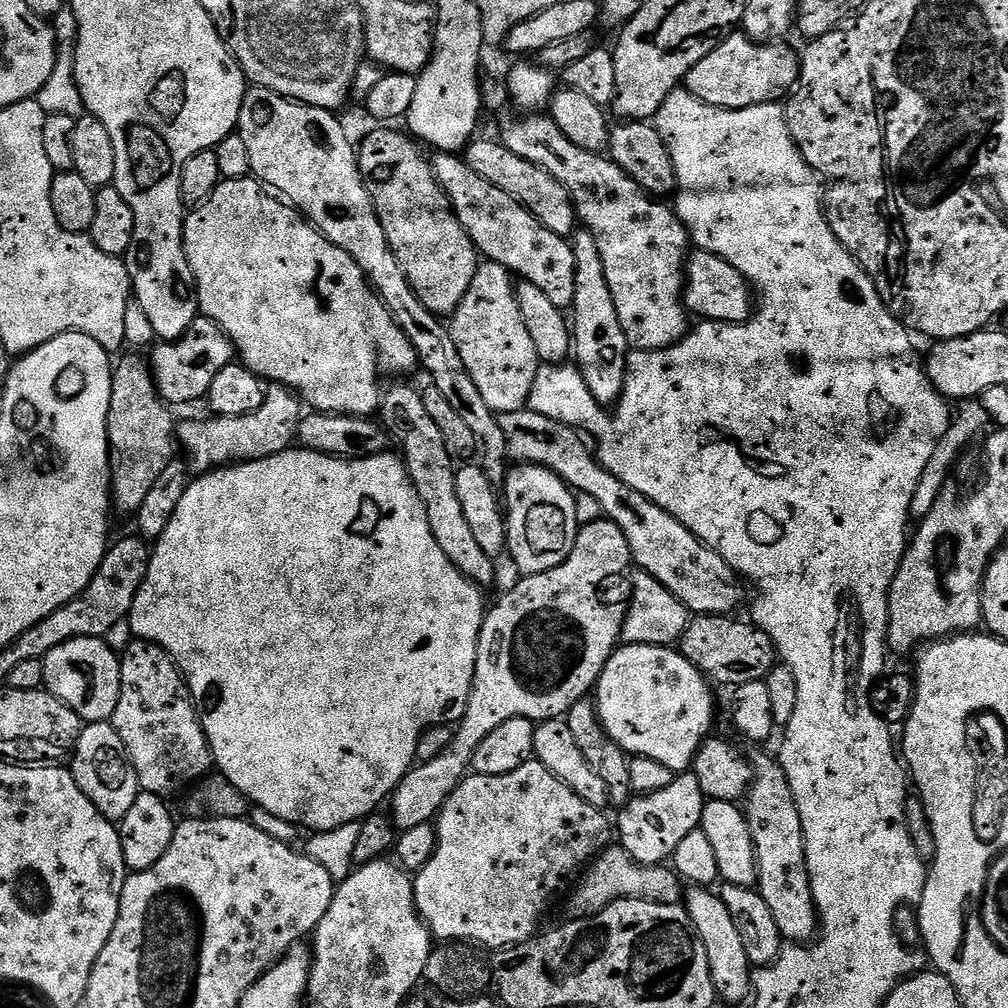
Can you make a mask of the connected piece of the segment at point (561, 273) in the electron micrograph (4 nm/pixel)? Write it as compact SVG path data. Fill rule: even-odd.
M437 151L430 163L436 180L444 187L444 193L456 211L458 222L462 222L466 234L470 234L476 243L476 251L481 257L485 261L500 263L513 277L538 286L538 290L543 290L554 306L571 309L576 273L571 243L565 237L554 234L554 230L546 230L546 226L542 226L506 190L498 190L498 186L486 182L482 174L474 174L467 159L451 152Z

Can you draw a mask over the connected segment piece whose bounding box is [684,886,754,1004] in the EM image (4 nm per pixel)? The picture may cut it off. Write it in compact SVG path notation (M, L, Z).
M704 886L689 887L684 894L684 905L691 921L694 922L699 940L706 948L711 981L714 982L717 997L723 1003L724 1001L728 1004L740 1004L743 1001L745 1003L754 990L754 972L730 910L726 909L726 904L722 902L719 893L712 892Z

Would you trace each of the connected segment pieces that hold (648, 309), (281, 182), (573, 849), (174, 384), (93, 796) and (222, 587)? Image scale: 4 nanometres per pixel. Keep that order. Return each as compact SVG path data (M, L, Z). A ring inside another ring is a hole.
M528 114L523 118L525 120L516 120L505 130L504 136L502 135L502 142L511 152L518 154L518 158L526 158L537 164L542 170L546 170L554 178L558 178L558 182L562 182L562 186L566 186L566 190L572 195L577 221L594 235L598 250L601 251L606 280L610 285L610 294L614 298L614 306L618 309L618 322L622 322L622 334L626 334L629 349L638 352L656 352L660 348L668 348L671 344L677 344L679 340L683 340L690 331L690 323L688 324L690 313L684 306L684 281L686 279L687 258L690 254L690 237L684 223L677 218L675 211L669 205L668 208L664 205L667 203L649 196L642 186L638 186L638 182L634 182L634 178L630 178L630 174L626 174L626 170L619 168L607 155L582 150L582 146L574 146L574 142L570 142L570 138L566 138L566 134L562 134L562 130L558 130L558 126L552 121L551 115Z
M256 86L245 91L238 134L250 153L251 175L283 197L327 240L346 250L346 254L358 262L364 277L414 346L419 367L432 375L431 387L448 399L474 434L479 455L484 455L482 467L486 478L490 478L496 489L503 489L510 471L510 457L498 415L486 406L481 391L467 372L454 346L449 325L422 306L406 278L406 270L402 270L398 258L394 258L394 250L390 250L386 230L382 230L382 222L360 173L357 145L354 140L352 144L336 116L339 115L335 111L287 100L269 88Z
M535 758L518 766L518 770L510 770L510 774L465 776L464 781L454 790L454 794L450 794L450 798L442 806L440 815L435 821L436 849L434 854L426 862L426 866L422 866L422 870L414 876L416 910L424 920L424 925L428 927L428 931L437 941L469 940L472 944L481 944L484 948L492 948L491 950L513 948L519 944L525 944L527 940L532 939L541 931L540 923L544 920L544 911L547 910L552 896L558 895L564 887L567 889L583 873L584 869L613 843L614 828L604 815L601 809L590 806L590 802L582 802L582 798L578 798L578 794L574 794L570 786L554 778L554 774L550 774L550 770L546 770L546 766L542 766Z
M203 314L197 315L196 321L182 338L157 343L151 352L150 367L156 391L172 406L192 404L195 400L203 401L210 390L210 382L214 382L222 366L234 360L234 349L228 335Z
M111 723L88 724L84 733L76 739L75 752L70 771L82 794L94 802L94 806L107 820L120 821L126 810L134 806L134 798L142 791L134 766L126 754L126 746L122 746L122 738L118 738Z
M292 446L287 451L278 453L276 456L250 460L244 463L233 463L231 466L217 468L204 475L197 475L189 483L186 494L182 494L182 502L178 502L178 510L174 510L174 518L170 518L170 526L162 530L162 534L154 542L150 566L146 574L146 582L142 590L138 590L138 598L134 598L134 606L130 610L126 621L127 627L132 627L132 636L138 640L149 640L162 650L166 650L172 656L172 661L180 668L185 684L188 685L188 694L196 706L196 713L200 716L200 724L204 727L204 733L208 739L208 745L212 751L212 758L219 775L224 776L232 783L240 793L248 799L249 805L261 808L288 824L301 824L312 832L329 832L338 826L355 824L363 821L365 816L373 815L380 803L391 797L392 791L399 786L402 778L417 763L418 742L420 735L427 728L437 726L452 726L459 722L466 714L466 706L470 702L470 690L474 678L474 666L476 665L476 647L480 637L480 628L484 625L486 615L486 603L481 585L473 580L468 580L442 554L442 546L434 542L434 530L430 530L430 518L426 518L426 506L422 506L422 498L418 498L418 490L414 490L414 482L410 482L410 474L406 470L403 459L399 455L389 454L363 456L360 459L340 459L337 456L328 456L326 453L312 452L303 446Z

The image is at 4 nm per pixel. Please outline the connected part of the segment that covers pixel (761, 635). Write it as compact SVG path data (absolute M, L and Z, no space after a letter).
M693 615L691 619L689 619L688 629L685 630L682 634L682 638L678 641L678 651L680 651L700 673L708 677L709 681L715 682L717 685L720 683L735 686L737 684L745 684L746 682L767 680L773 668L775 668L778 663L778 653L774 642L770 642L768 635L747 619L744 619L745 621L732 619L736 618L733 618L731 615Z

